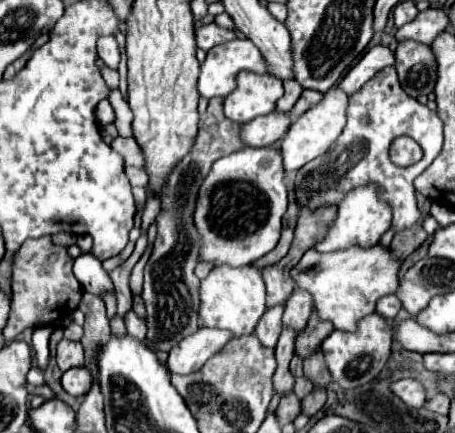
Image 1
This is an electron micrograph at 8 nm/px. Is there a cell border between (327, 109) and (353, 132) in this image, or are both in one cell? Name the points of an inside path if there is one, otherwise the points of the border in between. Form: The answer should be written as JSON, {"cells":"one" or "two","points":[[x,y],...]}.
{"cells":"two","points":[[293,174],[298,172],[298,169],[301,169],[304,165],[310,163],[310,161],[327,153],[330,147],[338,140],[347,123],[349,96]]}

